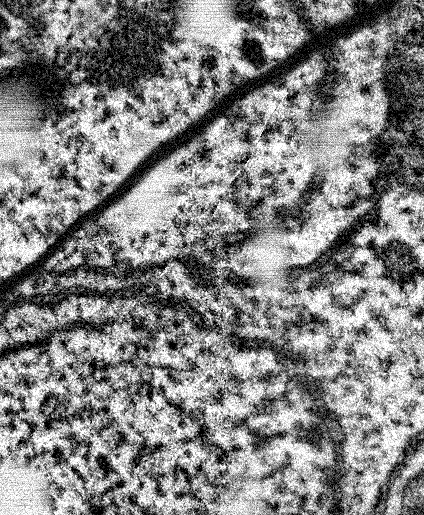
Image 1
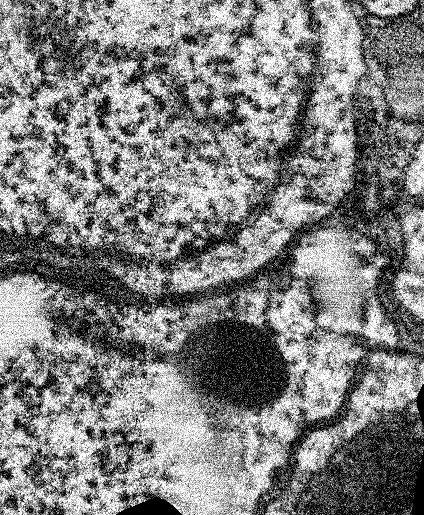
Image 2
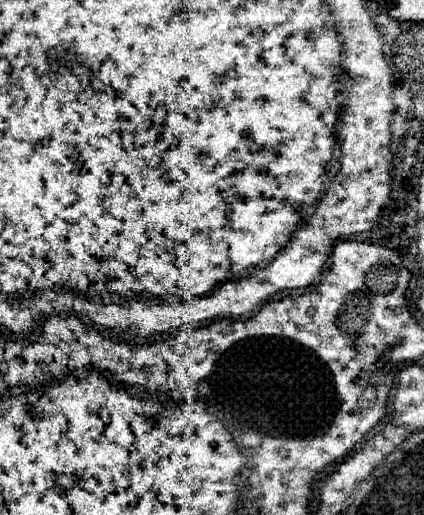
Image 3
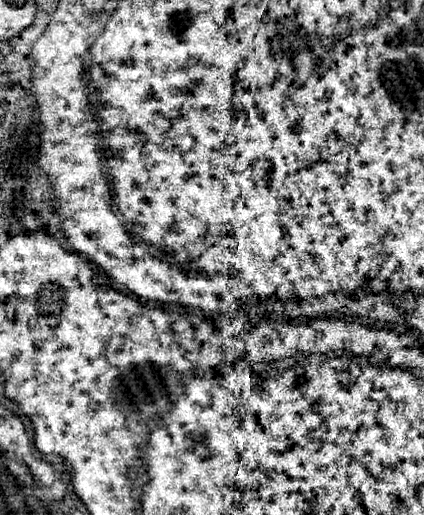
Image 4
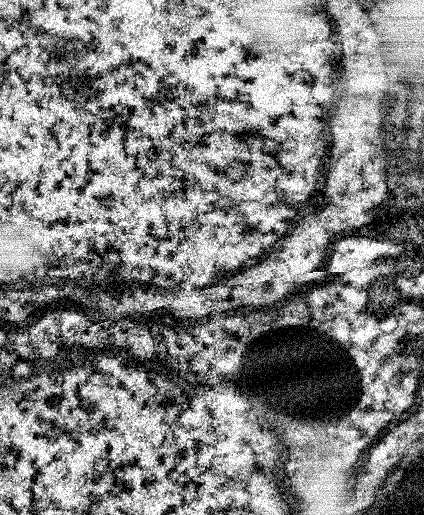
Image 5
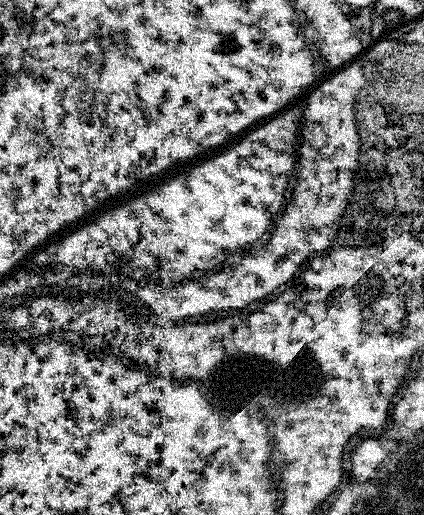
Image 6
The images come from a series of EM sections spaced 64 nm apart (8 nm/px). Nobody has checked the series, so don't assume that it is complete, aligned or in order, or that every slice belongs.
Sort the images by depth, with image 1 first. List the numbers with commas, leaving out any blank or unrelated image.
1, 4, 6, 2, 5, 3

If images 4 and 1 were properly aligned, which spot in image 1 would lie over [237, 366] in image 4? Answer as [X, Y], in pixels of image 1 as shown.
[215, 342]

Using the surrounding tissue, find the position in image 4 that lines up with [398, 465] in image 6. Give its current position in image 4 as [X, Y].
[25, 481]

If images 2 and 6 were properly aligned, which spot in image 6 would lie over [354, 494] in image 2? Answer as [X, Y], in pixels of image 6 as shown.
[405, 499]

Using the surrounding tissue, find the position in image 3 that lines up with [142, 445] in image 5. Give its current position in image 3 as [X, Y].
[115, 454]

